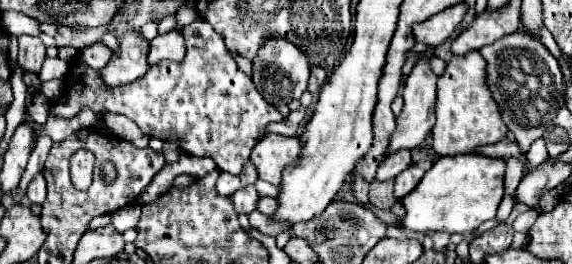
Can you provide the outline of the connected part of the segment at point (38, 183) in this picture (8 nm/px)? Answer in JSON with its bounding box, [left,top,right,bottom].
[27,173,45,205]

